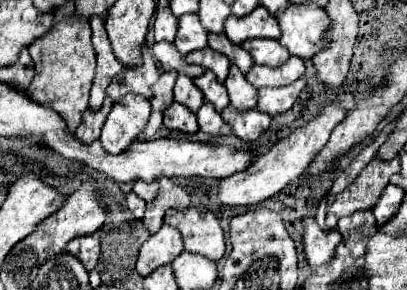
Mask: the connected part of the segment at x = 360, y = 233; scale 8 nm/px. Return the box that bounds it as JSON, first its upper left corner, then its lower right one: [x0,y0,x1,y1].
[335,210,377,260]

